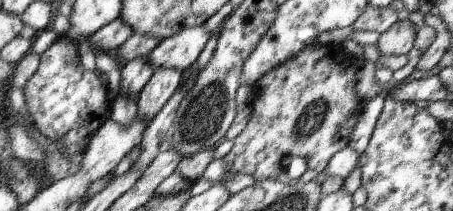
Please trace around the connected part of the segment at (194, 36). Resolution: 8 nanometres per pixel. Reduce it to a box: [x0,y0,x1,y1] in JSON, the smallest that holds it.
[149,26,211,72]

